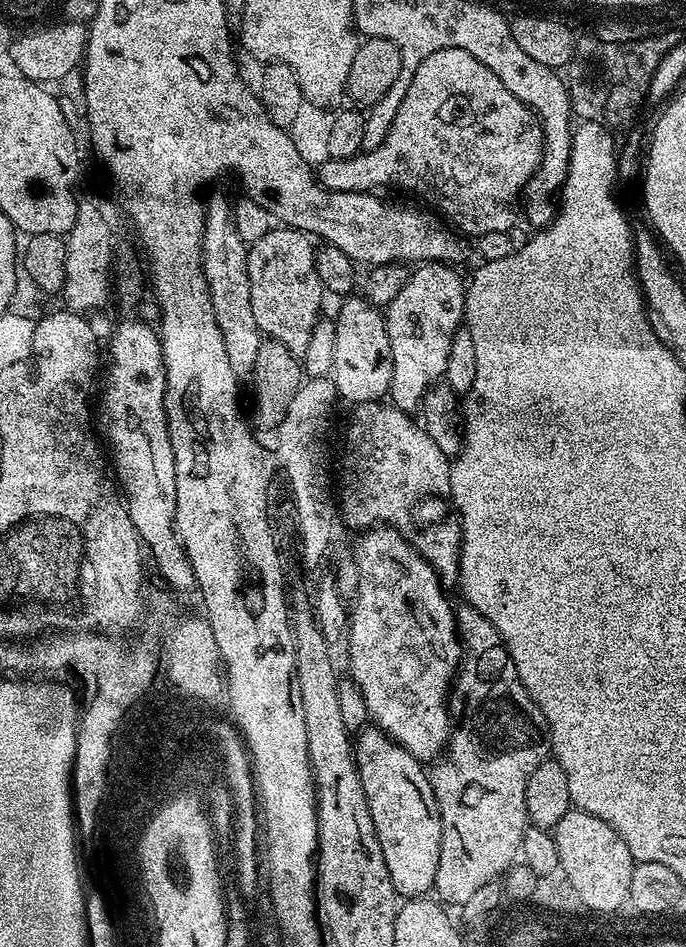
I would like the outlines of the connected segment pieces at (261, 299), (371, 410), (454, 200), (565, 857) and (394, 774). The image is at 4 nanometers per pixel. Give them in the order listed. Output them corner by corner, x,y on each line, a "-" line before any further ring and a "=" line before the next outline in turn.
273,226
248,250
250,307
254,310
254,322
258,322
265,337
277,340
297,358
303,357
310,334
322,316
320,303
326,297
326,289
316,269
317,249
312,248
311,243
306,232
=
373,402
370,404
357,404
351,409
352,417
348,420
348,429
344,432
344,453
340,456
340,492
338,488
338,512
344,520
352,528
360,528
359,530
367,530
373,526
387,526
396,528
408,540
409,544
413,544
418,550
418,554
422,554
422,558
426,558
434,566
434,570
439,574
441,581
445,585
451,586
457,583
460,574
460,517
456,515
451,503
452,495
450,494
450,457
442,454
442,450
438,450
438,445
434,442
434,438
430,438
426,434
426,430
419,424
409,413
403,412
400,408
393,406
388,402
=
447,48
430,54
430,58
426,58
426,62
422,62
422,66
418,66
418,70
414,70
414,79
411,80
410,87
406,89
406,98
402,98
402,102
398,106
398,114
394,114
394,122
390,122
390,130
386,134
386,138
373,152
351,156
348,160
326,159
318,165
314,175
318,183
331,192
371,192
376,194
381,191
379,188
393,188
396,192
417,196
421,200
417,200
421,205
427,206
435,215
447,221
457,233
463,234
465,237
477,238
493,234
495,231
507,233
513,231
512,223
515,222
516,216
512,213
512,207
515,204
517,207
523,190
528,184
528,179
536,173
536,167
540,164
543,150
544,131
535,111
527,108
518,98
514,98
514,94
510,94
510,90
506,90
506,86
502,86
502,82
498,82
498,74
494,74
489,68
482,66
482,62
478,62
478,58
474,58
474,54
466,54
466,50
461,48
=
569,810
562,818
562,822
556,824
554,835
558,846
560,866
564,867
567,872
572,872
572,884
580,888
580,896
584,896
588,904
596,904
596,908
612,908
614,904
620,904
620,896
626,895
626,890
630,885
634,861
630,854
630,846
626,846
618,830
614,830
614,826
602,822
602,818
594,814
=
375,726
365,727
364,731
355,737
354,755
356,766
360,770
362,790
370,806
370,818
374,818
374,830
378,834
378,842
382,842
382,858
386,858
386,870
390,870
390,882
394,882
397,897
420,898
431,893
438,874
442,818
425,765

